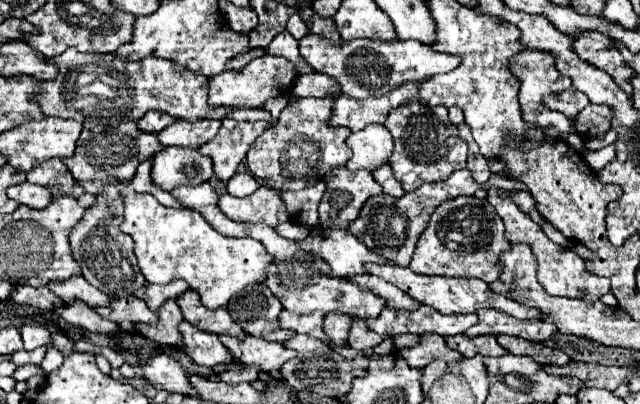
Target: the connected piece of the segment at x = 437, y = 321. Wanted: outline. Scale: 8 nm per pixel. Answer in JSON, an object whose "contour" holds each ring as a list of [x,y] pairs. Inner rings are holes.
{"contour":[[[420,306],[416,310],[396,310],[384,308],[378,318],[366,318],[368,330],[386,336],[400,334],[440,334],[454,336],[462,334],[466,328],[476,324],[476,314],[452,314],[444,316],[430,306]]]}

